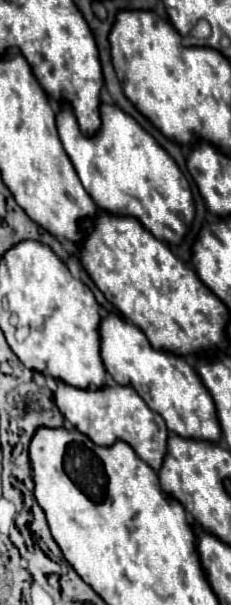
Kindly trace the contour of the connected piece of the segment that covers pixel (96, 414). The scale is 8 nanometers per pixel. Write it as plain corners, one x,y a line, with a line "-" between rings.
59,383
55,393
55,403
63,413
63,417
79,433
87,435
93,443
109,447
115,441
125,441
153,471
159,471
159,467
163,465
163,451
167,451
169,429
165,427
163,417
151,411
135,389
115,385
115,387
103,387
99,391
97,389
81,391
65,383

